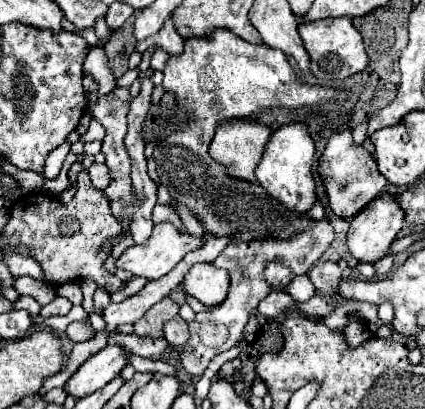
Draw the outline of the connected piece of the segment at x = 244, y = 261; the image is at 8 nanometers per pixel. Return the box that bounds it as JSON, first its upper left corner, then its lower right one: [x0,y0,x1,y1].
[178,220,334,376]

